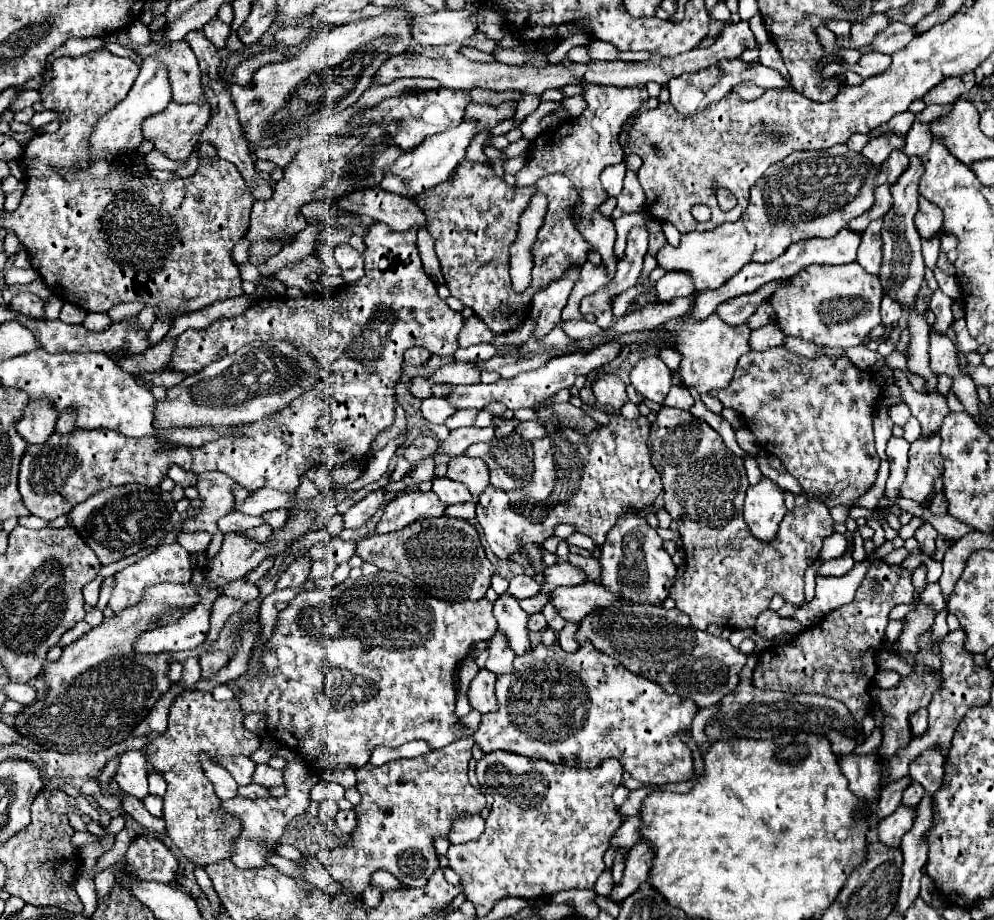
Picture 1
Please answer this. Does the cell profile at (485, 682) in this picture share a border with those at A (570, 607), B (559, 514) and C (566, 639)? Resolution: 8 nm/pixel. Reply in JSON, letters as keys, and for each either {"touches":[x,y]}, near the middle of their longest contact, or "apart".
{"A":"apart","B":"apart","C":"apart"}

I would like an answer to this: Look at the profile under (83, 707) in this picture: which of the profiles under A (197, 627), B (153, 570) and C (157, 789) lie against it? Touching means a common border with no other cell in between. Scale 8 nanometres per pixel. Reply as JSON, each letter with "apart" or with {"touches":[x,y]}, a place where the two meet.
{"A":{"touches":[147,653]},"B":{"touches":[148,588]},"C":"apart"}

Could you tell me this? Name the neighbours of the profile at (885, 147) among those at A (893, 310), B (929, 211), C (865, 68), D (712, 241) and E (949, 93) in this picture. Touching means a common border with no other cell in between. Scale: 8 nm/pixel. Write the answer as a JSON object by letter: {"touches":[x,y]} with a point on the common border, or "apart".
{"A":"apart","B":"apart","C":"apart","D":{"touches":[882,162]},"E":"apart"}

